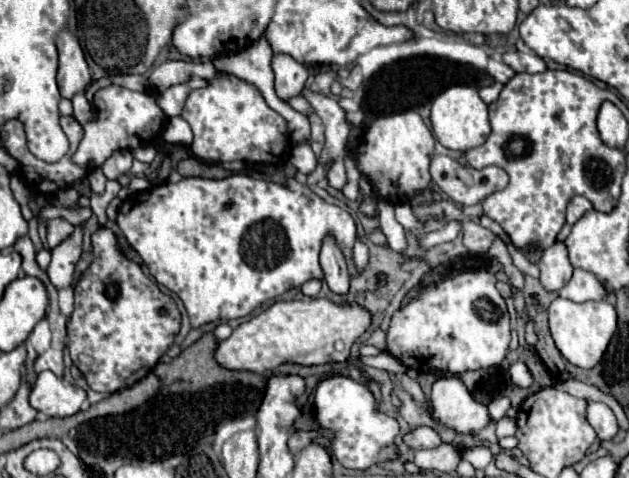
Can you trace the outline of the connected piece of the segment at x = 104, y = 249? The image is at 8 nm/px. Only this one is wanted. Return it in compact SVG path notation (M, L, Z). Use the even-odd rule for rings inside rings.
M98 228L92 234L92 256L92 266L88 266L74 288L74 312L68 324L70 356L92 390L112 394L136 384L156 366L156 362L172 346L174 336L180 330L180 312L176 308L176 302L168 294L160 292L156 282L148 278L136 262L130 262L118 250L118 242L112 230ZM80 354L92 356L92 364L78 364Z

